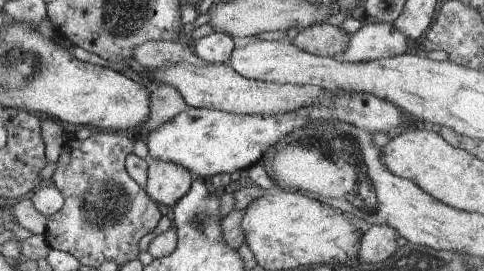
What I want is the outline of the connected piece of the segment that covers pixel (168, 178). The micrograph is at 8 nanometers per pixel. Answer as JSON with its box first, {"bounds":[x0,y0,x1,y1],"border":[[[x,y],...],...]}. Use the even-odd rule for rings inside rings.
{"bounds":[144,160,193,208],"border":[[[148,160],[144,190],[157,204],[171,208],[186,192],[193,176],[182,166]]]}

